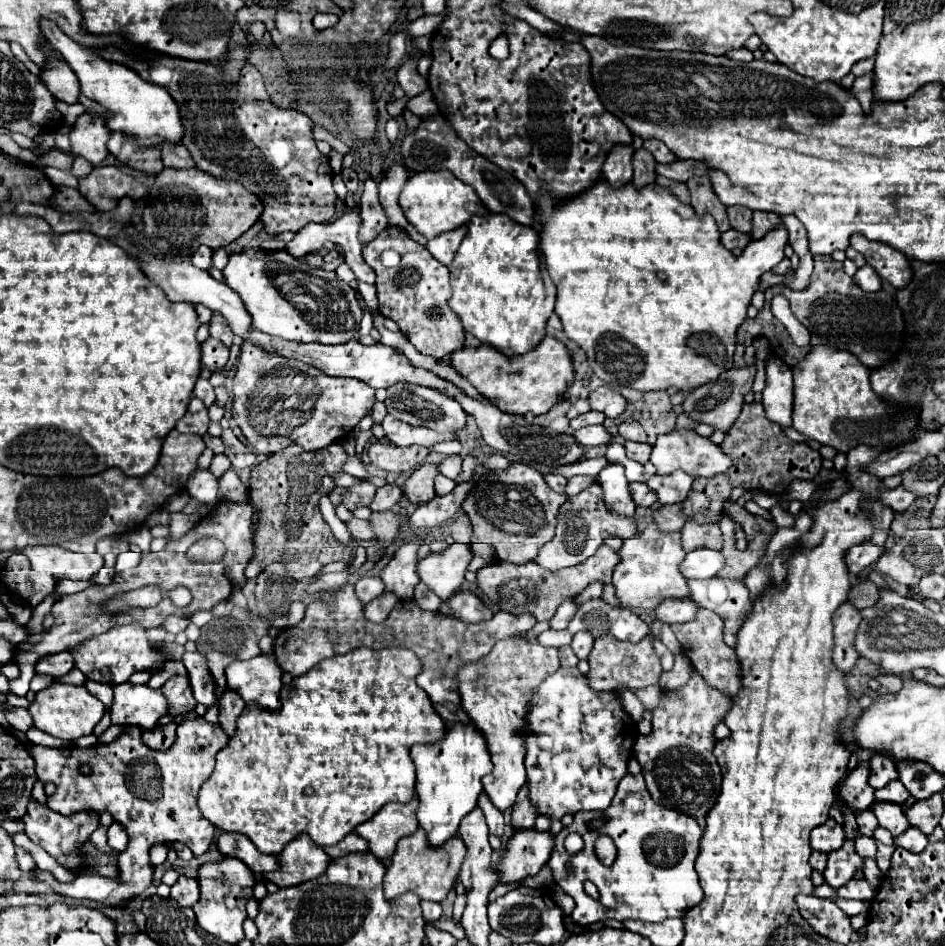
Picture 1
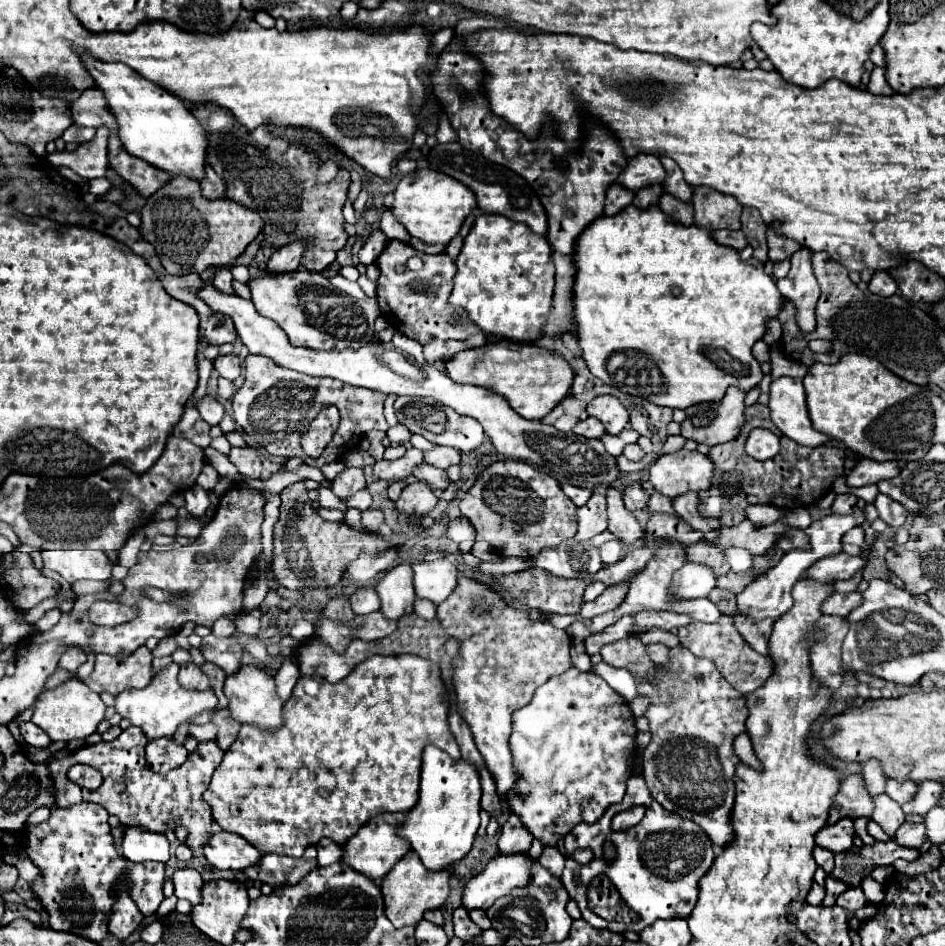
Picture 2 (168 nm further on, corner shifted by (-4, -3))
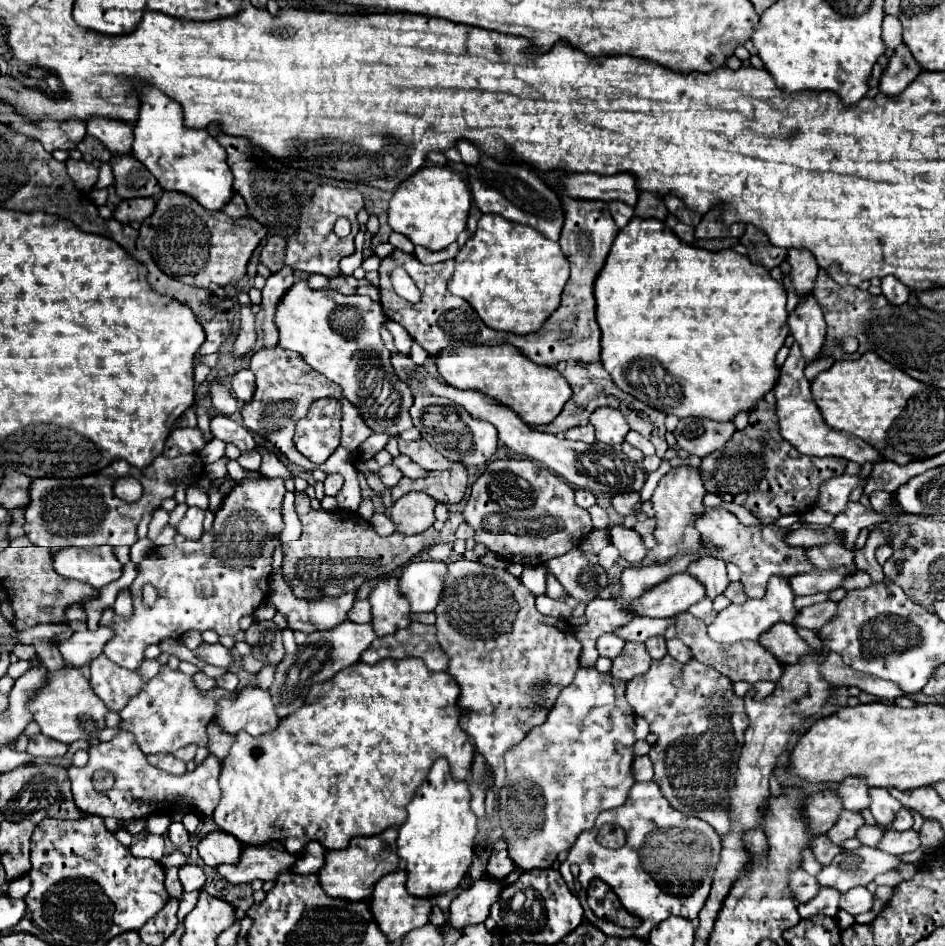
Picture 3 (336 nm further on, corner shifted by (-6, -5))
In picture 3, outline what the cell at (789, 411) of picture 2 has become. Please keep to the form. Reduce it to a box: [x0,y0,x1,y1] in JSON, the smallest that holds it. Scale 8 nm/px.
[775,342,883,464]

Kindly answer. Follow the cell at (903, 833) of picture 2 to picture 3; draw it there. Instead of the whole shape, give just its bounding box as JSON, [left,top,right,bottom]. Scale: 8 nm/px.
[877,830,921,854]

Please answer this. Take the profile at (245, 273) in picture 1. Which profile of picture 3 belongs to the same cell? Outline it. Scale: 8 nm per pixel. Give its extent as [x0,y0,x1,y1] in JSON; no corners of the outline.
[275,278,413,438]

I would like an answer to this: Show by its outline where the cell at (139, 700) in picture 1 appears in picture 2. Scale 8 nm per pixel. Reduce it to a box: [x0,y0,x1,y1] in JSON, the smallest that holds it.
[115,662,217,740]

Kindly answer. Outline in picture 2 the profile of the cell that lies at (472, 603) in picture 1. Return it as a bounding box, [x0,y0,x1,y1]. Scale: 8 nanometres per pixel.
[437,578,571,796]

